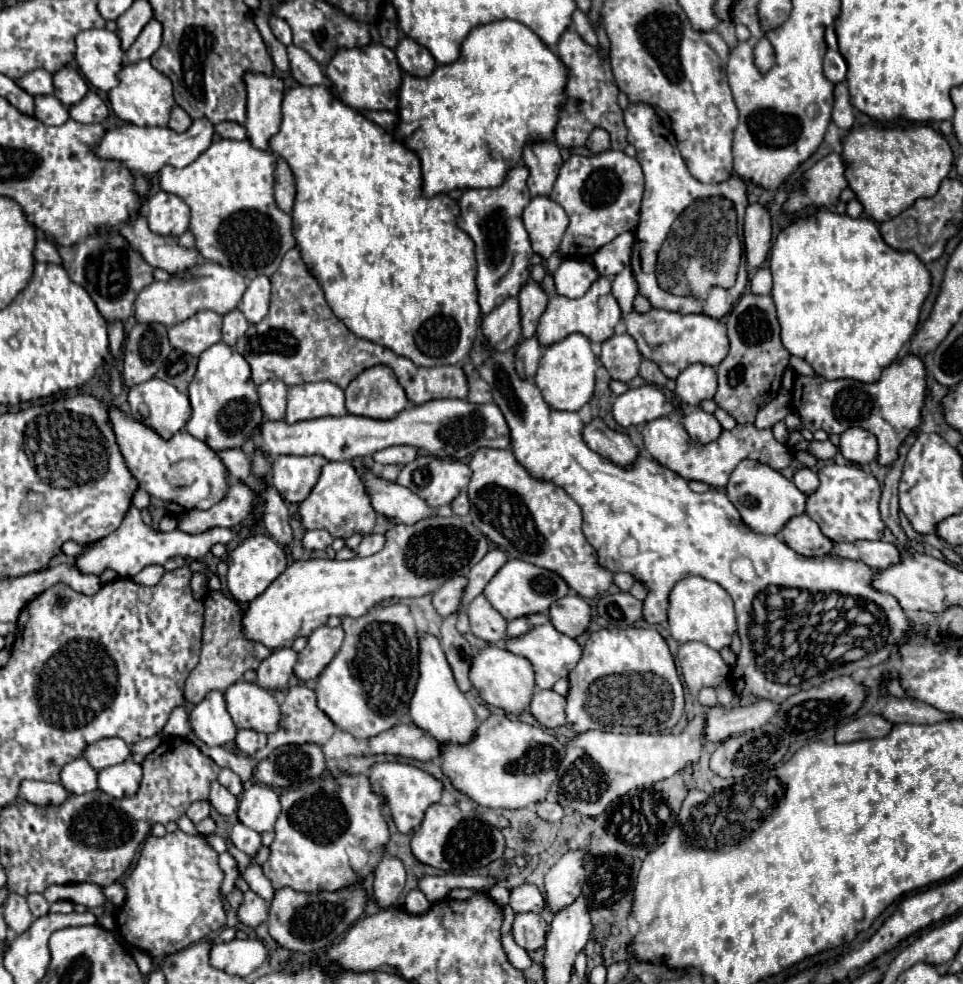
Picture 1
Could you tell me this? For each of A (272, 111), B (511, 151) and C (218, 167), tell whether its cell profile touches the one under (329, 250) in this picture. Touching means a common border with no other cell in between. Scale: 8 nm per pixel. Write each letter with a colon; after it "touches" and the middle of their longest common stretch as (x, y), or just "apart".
A: touches (281, 119)
B: touches (420, 165)
C: touches (292, 230)

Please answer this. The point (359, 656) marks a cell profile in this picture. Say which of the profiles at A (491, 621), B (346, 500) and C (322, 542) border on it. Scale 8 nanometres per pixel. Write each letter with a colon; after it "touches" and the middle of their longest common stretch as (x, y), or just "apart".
A: apart
B: apart
C: apart

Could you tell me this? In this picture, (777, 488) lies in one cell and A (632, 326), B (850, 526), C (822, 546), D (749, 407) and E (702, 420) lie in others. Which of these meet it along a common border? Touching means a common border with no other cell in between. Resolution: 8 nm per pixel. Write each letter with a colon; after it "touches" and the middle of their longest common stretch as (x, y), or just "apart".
A: apart
B: touches (806, 503)
C: touches (790, 519)
D: apart
E: apart

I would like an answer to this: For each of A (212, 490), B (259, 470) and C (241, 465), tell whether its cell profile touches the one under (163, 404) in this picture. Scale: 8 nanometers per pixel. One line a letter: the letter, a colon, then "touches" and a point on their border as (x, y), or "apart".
A: touches (152, 427)
B: apart
C: apart

